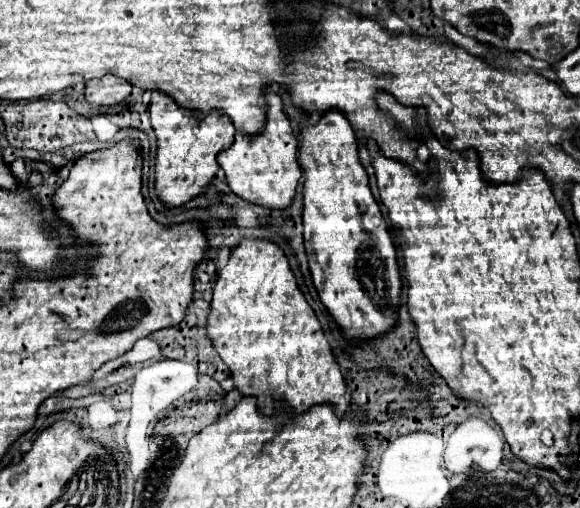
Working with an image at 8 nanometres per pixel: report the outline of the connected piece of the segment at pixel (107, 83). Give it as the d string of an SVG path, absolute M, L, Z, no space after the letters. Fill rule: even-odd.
M106 75L102 79L90 79L86 81L84 97L90 105L116 105L122 99L126 99L132 91L132 85L120 77Z

